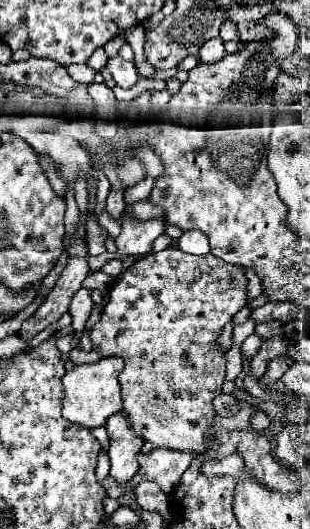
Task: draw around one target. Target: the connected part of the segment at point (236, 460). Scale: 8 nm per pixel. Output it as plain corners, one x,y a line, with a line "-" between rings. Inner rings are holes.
232,453
224,459
216,459
214,463
204,463
202,471
206,475
234,475
234,477
238,477
238,475
242,475
242,465
244,465
242,457
238,453

